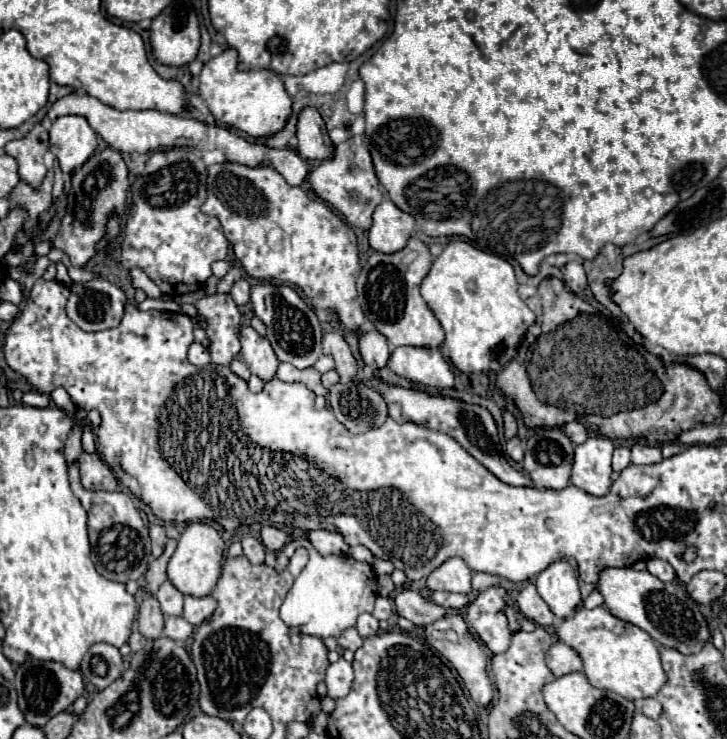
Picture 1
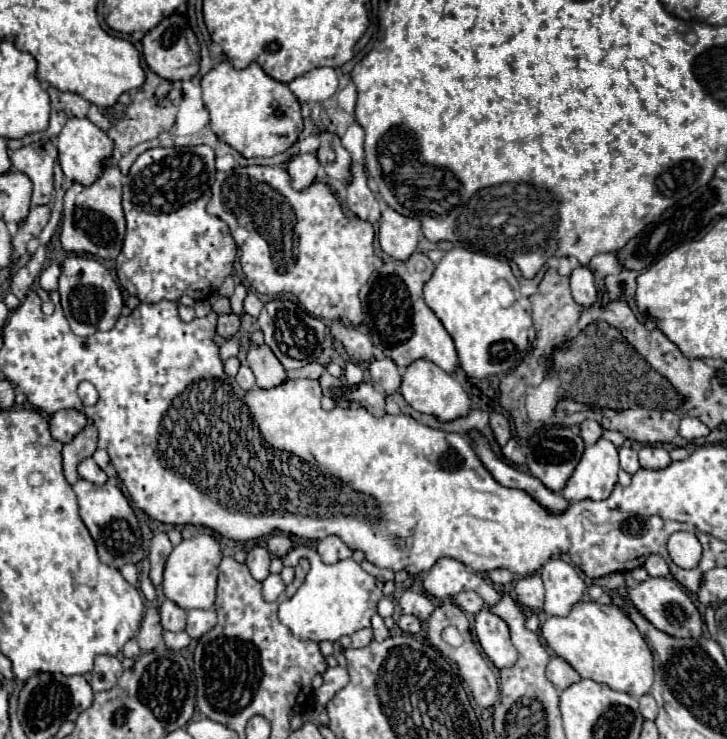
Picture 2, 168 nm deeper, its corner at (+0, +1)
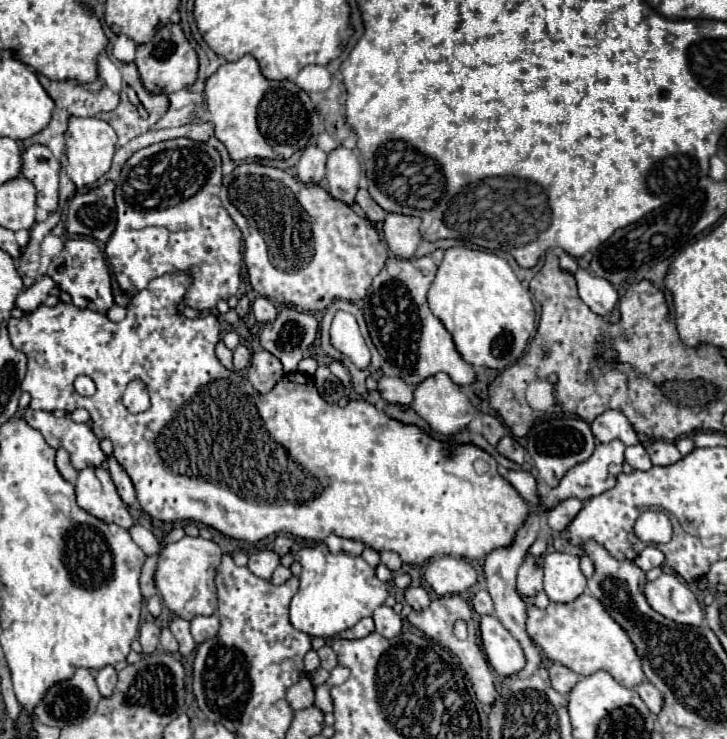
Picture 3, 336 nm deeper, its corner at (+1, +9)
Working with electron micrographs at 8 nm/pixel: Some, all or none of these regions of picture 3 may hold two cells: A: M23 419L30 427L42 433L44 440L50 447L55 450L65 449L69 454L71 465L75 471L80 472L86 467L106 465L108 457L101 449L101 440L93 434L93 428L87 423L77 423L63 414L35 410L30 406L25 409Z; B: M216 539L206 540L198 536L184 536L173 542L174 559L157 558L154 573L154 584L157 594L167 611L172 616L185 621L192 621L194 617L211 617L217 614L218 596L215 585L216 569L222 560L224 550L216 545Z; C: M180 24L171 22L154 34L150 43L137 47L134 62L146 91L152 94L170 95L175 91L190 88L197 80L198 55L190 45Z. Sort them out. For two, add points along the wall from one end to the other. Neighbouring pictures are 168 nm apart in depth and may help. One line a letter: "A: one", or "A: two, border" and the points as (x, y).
A: one
B: one
C: one

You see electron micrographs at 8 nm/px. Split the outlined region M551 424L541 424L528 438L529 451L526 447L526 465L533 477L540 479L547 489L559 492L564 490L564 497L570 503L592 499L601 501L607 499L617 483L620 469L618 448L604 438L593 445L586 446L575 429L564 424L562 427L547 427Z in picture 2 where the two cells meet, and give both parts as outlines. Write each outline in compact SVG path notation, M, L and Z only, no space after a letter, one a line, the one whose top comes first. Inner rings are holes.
M541 424L534 431L534 435L528 438L526 445L529 444L529 451L526 447L526 465L533 477L540 479L547 489L559 492L564 490L568 479L580 461L586 445L579 437L575 429L564 424L562 427L547 427L551 424Z
M600 438L593 445L585 447L564 487L567 501L601 501L611 495L620 469L618 448L611 442Z

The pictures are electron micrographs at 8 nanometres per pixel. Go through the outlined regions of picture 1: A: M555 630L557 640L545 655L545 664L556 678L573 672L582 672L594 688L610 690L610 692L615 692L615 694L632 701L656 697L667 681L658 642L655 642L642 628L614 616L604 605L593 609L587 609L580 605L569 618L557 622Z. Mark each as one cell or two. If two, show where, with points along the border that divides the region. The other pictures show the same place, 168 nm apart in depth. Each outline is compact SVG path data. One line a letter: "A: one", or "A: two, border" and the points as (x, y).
A: two, border (557, 640), (566, 643), (576, 653), (581, 660), (582, 671)

